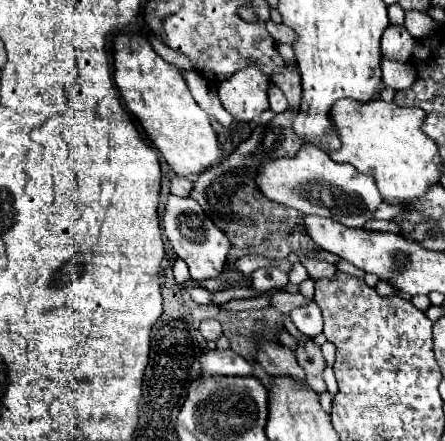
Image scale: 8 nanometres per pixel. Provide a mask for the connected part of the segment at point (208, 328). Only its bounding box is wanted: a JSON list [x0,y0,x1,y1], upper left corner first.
[199,319,221,341]

